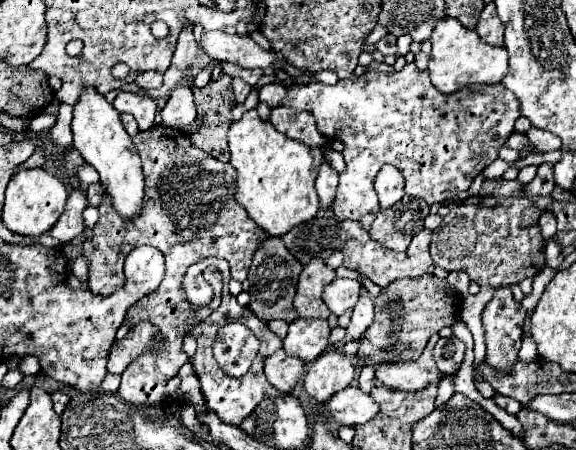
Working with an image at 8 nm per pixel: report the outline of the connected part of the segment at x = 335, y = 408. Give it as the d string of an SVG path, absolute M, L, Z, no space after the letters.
M354 386L342 392L336 392L322 406L328 420L344 426L364 424L378 414L378 404L370 398L370 394L364 394L360 388L354 388Z

